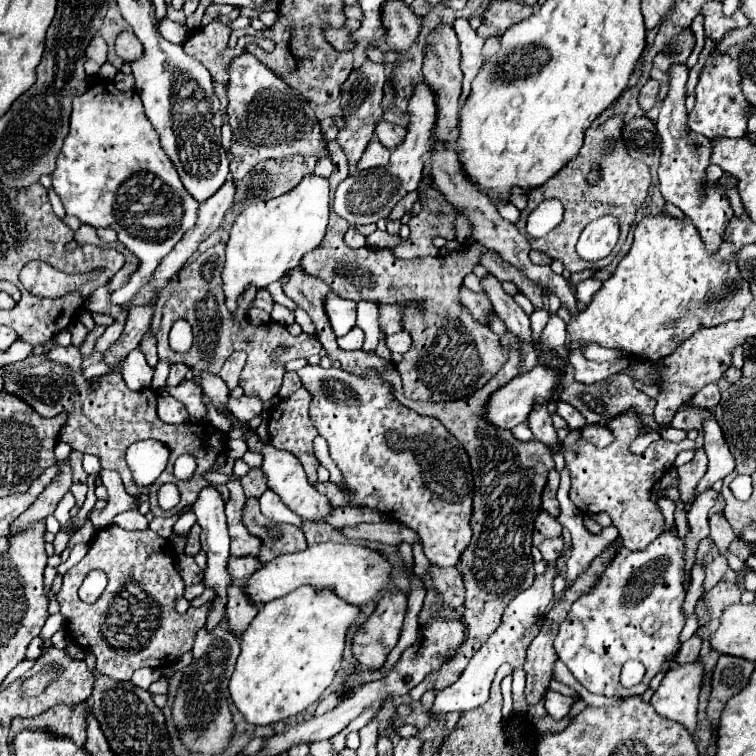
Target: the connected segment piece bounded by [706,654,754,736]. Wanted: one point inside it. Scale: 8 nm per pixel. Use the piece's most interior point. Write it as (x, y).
(731, 674)

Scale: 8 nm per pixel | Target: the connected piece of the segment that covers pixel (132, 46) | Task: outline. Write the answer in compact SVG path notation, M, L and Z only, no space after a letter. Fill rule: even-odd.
M124 32L124 34L120 34L120 36L116 38L116 54L118 54L122 60L126 60L126 62L134 62L134 60L142 58L144 48L142 48L140 40L138 40L134 34Z

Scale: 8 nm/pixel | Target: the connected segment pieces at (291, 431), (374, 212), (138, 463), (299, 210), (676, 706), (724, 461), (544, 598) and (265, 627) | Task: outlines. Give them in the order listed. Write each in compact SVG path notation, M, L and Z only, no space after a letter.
M306 388L296 390L292 396L288 396L286 400L282 400L280 404L276 404L270 410L268 432L270 432L270 442L276 448L284 448L284 450L292 452L300 460L300 464L304 466L304 472L306 472L308 480L314 484L316 482L318 460L316 460L314 450L312 450L312 440L314 440L314 436L318 435L318 431L314 428L314 422L310 420L310 414L308 414L308 390Z
M418 84L414 90L414 96L410 98L408 106L410 114L410 126L404 144L400 148L392 150L388 166L382 168L372 168L372 170L362 170L362 172L352 172L336 190L334 198L334 210L350 224L350 226L360 226L360 224L372 224L382 218L388 218L392 208L412 190L418 188L422 180L422 170L424 170L424 158L430 152L430 136L434 128L434 118L436 118L436 106L432 100L432 92L428 92L428 84Z
M144 440L134 442L128 448L128 466L132 470L132 478L138 488L152 484L166 468L170 458L170 448L160 440Z
M308 174L290 192L248 206L234 222L230 230L230 240L226 246L226 266L222 272L226 306L230 312L236 310L236 298L244 292L248 284L264 288L276 282L284 272L298 266L300 258L316 248L328 226L328 178Z
M700 660L670 668L658 690L652 694L650 704L658 716L680 722L690 734L694 734L702 684L704 664Z
M710 418L704 422L702 428L704 428L704 448L708 454L708 470L696 486L696 496L710 490L714 486L714 482L722 480L724 476L728 476L734 470L734 458L726 446L726 440L722 436L718 422L714 418Z
M548 568L542 576L536 576L534 584L520 592L506 608L504 616L502 616L502 624L500 628L482 644L482 648L472 656L470 664L466 666L466 670L460 674L460 678L444 688L432 706L432 714L444 714L444 712L464 712L464 710L472 710L478 708L480 704L484 704L488 700L488 690L490 684L494 680L496 670L502 664L510 664L512 668L520 668L524 664L524 656L528 650L528 644L536 638L536 632L540 632L540 624L544 620L544 612L548 608L548 604L552 602L554 594L552 594L552 580L554 576L558 576L556 568Z
M300 586L292 594L266 602L242 634L242 652L230 678L230 696L246 720L250 724L272 724L314 704L340 670L346 634L360 614L360 606L344 602L330 588L316 590L312 586Z

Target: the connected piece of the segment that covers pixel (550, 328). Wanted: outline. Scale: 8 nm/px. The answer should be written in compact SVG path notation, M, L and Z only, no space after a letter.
M552 316L550 322L546 324L546 328L542 330L540 336L540 344L548 346L548 348L564 348L566 344L566 330L564 330L564 320L558 316Z

